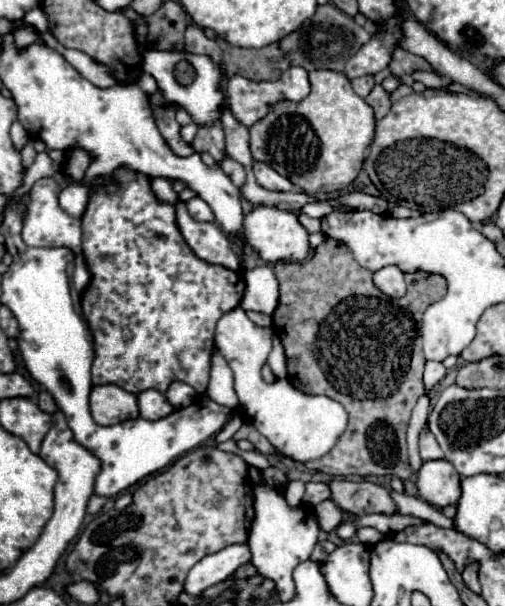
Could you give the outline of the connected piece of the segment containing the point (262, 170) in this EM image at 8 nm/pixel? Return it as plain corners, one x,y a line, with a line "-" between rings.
253,162
253,172
255,172
257,182
267,190
277,190
277,192
293,192
295,190
295,186
287,178
279,176
271,166
267,166
263,162

